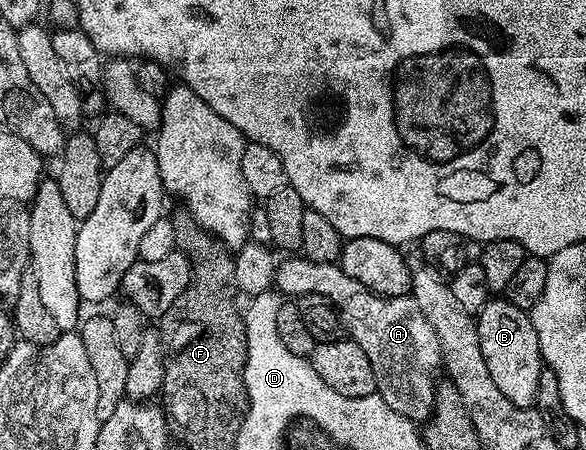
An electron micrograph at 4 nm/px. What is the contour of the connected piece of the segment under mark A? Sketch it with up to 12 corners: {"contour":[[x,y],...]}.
{"contour":[[287,258],[274,287],[321,294],[365,350],[377,395],[423,422],[443,366],[412,296],[379,296],[338,263]]}

